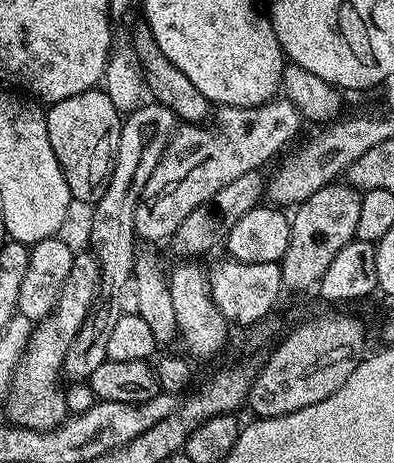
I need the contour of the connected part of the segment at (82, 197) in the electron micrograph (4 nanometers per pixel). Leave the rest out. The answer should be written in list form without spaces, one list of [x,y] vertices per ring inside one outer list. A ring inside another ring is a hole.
[[[101,87],[90,88],[84,94],[74,94],[72,98],[64,98],[60,102],[49,105],[44,112],[46,118],[46,129],[48,130],[48,142],[52,142],[52,154],[56,154],[56,162],[60,162],[60,170],[68,182],[68,190],[75,201],[78,200],[87,206],[97,204],[100,198],[104,198],[104,190],[108,190],[108,182],[114,173],[114,163],[116,162],[116,150],[120,146],[120,130],[122,129],[123,113],[118,111],[116,106],[112,106],[112,98]]]

